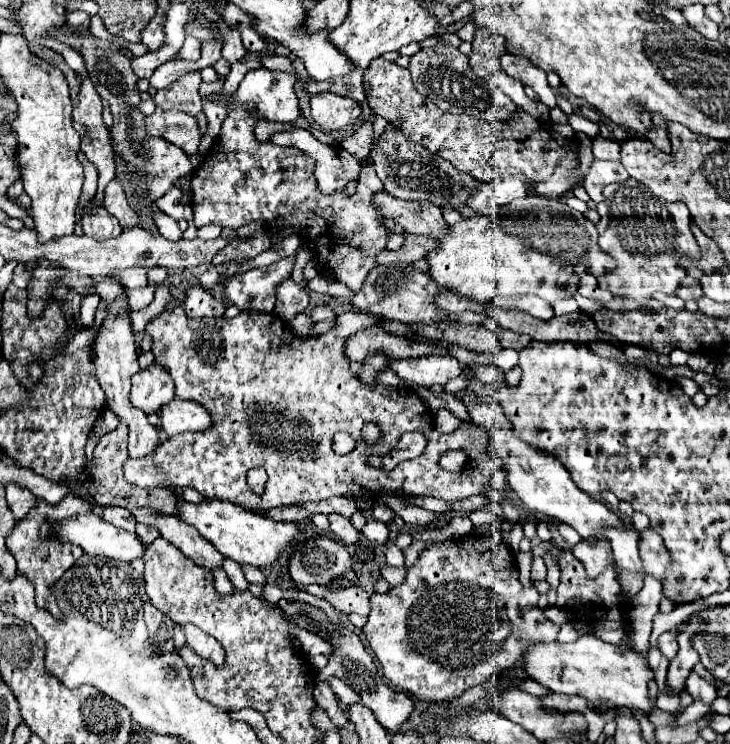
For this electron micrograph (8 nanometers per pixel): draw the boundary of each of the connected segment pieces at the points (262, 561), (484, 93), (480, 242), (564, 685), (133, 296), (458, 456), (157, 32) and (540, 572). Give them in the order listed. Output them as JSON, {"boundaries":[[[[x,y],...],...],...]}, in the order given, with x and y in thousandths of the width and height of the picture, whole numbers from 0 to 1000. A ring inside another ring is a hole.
{"boundaries":[[[[300,671],[275,676],[275,679],[251,676],[242,692],[253,703],[264,706],[284,727],[289,727],[303,746],[325,754],[327,759],[347,759],[355,765],[374,759],[410,716],[407,703],[399,703],[399,700],[379,703],[379,700],[371,700],[368,695],[358,695],[347,687],[338,687],[327,681],[325,676],[300,673]]],[[[621,44],[604,47],[604,55],[596,63],[577,66],[563,77],[560,95],[568,112],[568,120],[590,133],[599,144],[618,149],[618,152],[640,152],[653,160],[667,163],[695,163],[705,152],[705,138],[670,109],[653,103],[642,90],[640,77],[629,69],[632,52]]],[[[749,265],[705,267],[689,276],[681,289],[653,289],[634,294],[615,308],[618,313],[612,316],[612,321],[601,321],[604,335],[585,343],[590,359],[588,367],[599,380],[621,388],[626,397],[656,407],[678,405],[681,399],[708,402],[722,394],[730,394],[749,407],[760,407],[763,402],[779,399],[790,391],[796,367],[807,364],[810,370],[821,372],[842,359],[842,351],[818,332],[818,300],[807,297],[799,286],[782,284],[771,270]]],[[[799,853],[788,864],[736,864],[719,872],[719,894],[727,913],[758,931],[793,934],[810,945],[837,942],[845,950],[873,950],[881,956],[897,953],[897,940],[889,937],[889,915],[897,913],[889,888],[873,875],[840,864],[829,864],[815,853]]],[[[201,383],[196,388],[177,388],[174,391],[174,399],[177,399],[177,407],[179,407],[179,415],[182,418],[190,418],[190,415],[199,415],[210,399],[212,399],[212,383]]],[[[615,606],[612,612],[607,612],[604,625],[615,633],[629,633],[637,625],[637,617],[640,617],[640,612],[634,606]]],[[[215,9],[215,17],[212,23],[204,28],[204,34],[193,42],[193,58],[201,63],[201,69],[215,69],[226,60],[226,44],[223,44],[223,36],[229,31],[229,20],[226,15],[221,15]]],[[[733,749],[730,751],[730,759],[727,759],[727,784],[733,786],[736,781],[744,781],[747,776],[749,776],[747,754],[744,754],[744,749]]]]}

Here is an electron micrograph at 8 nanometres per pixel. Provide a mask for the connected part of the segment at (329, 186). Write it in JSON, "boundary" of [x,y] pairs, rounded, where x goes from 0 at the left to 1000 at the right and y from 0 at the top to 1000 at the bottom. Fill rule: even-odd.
{"boundary":[[[418,173],[374,179],[371,190],[382,195],[401,195],[426,211],[432,216],[432,238],[442,259],[464,257],[478,243],[486,243],[492,238],[495,219],[478,203],[442,195]]]}

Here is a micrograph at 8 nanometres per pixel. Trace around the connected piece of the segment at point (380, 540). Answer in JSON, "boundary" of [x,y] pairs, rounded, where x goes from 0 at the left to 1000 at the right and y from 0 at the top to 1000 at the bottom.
{"boundary":[[[505,698],[503,706],[500,706],[495,714],[497,714],[497,719],[500,719],[508,730],[514,730],[514,733],[527,733],[527,730],[533,727],[533,711],[530,711],[527,703],[522,703],[522,700]]]}

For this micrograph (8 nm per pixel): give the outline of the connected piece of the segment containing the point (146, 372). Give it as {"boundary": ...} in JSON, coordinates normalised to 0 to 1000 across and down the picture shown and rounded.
{"boundary":[[[215,485],[201,496],[188,499],[182,507],[179,523],[179,542],[196,550],[201,558],[215,555],[223,542],[237,534],[237,512],[234,501],[221,493]]]}

